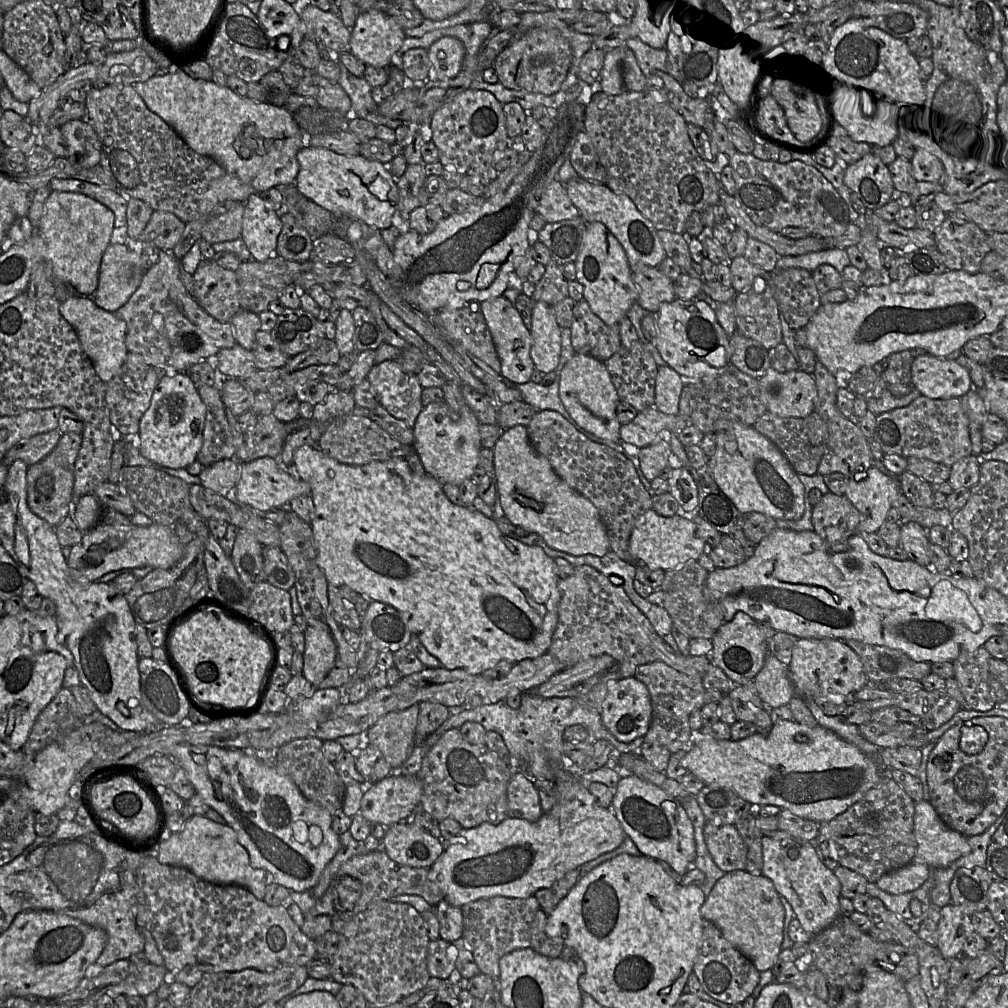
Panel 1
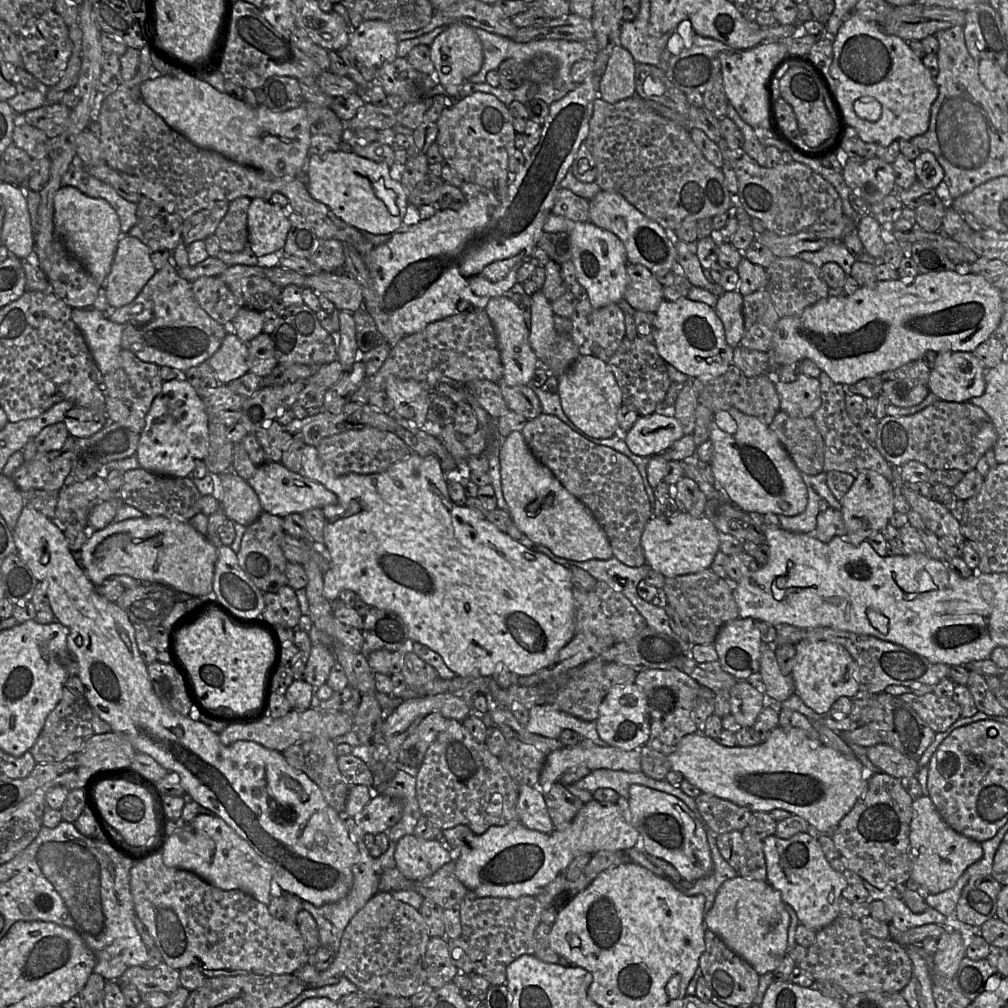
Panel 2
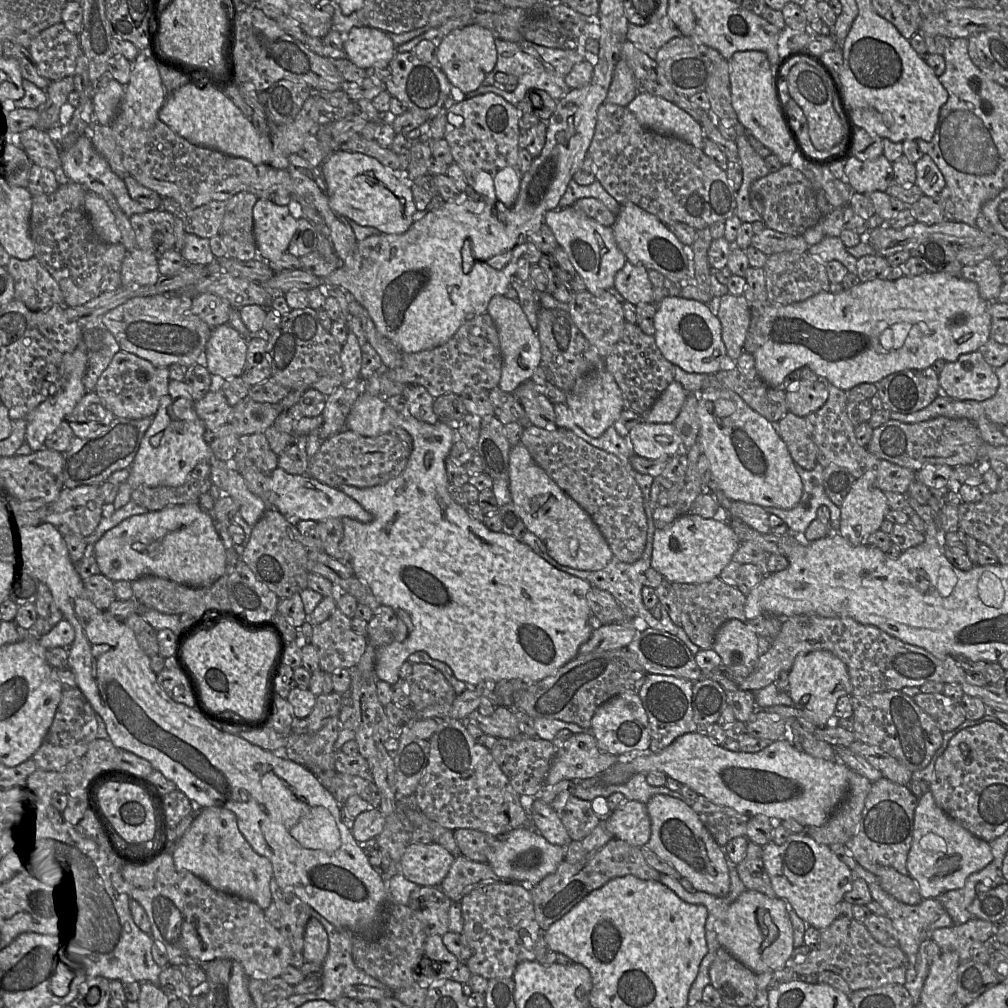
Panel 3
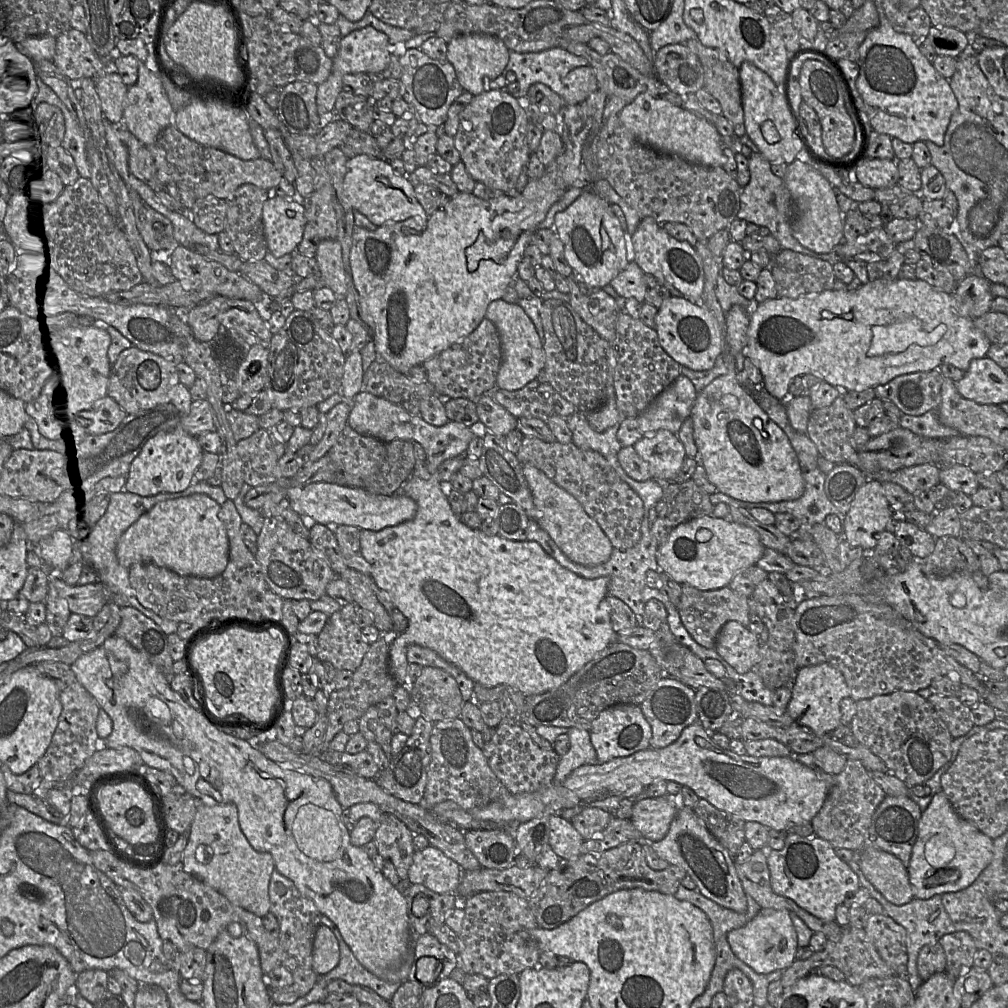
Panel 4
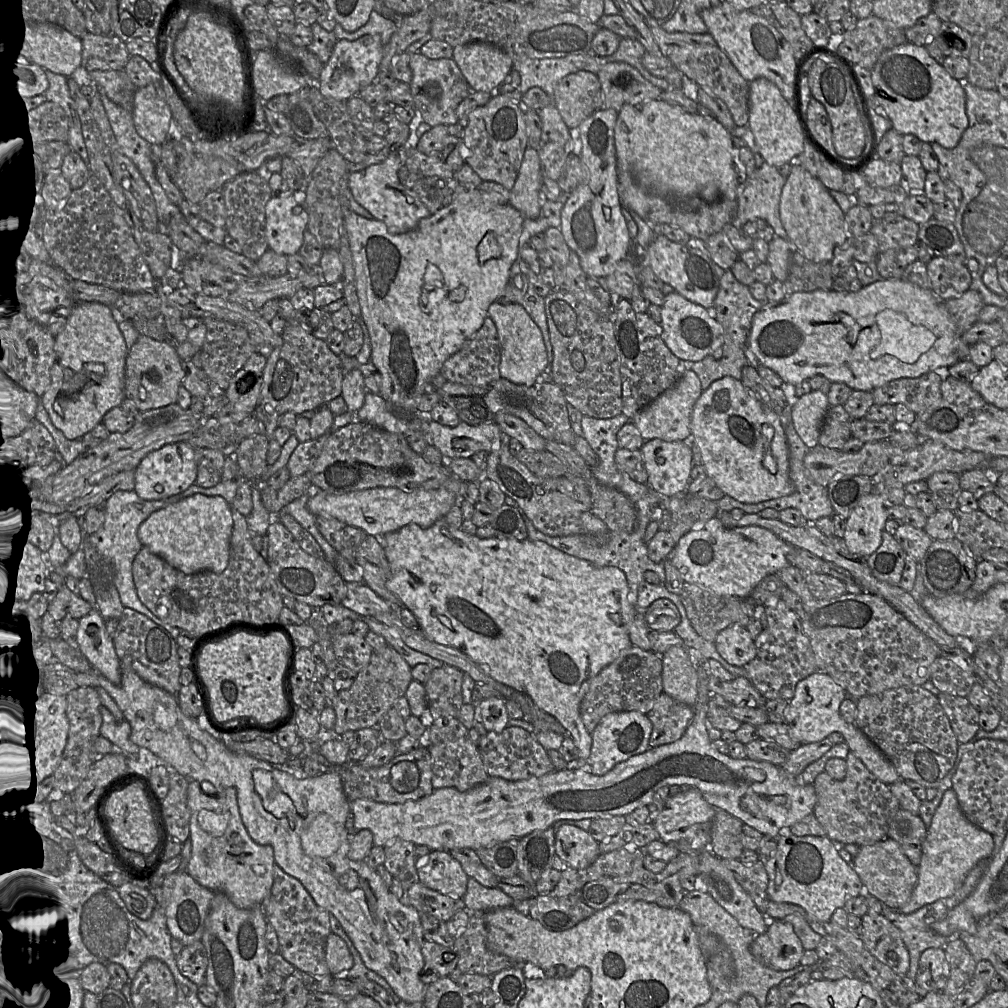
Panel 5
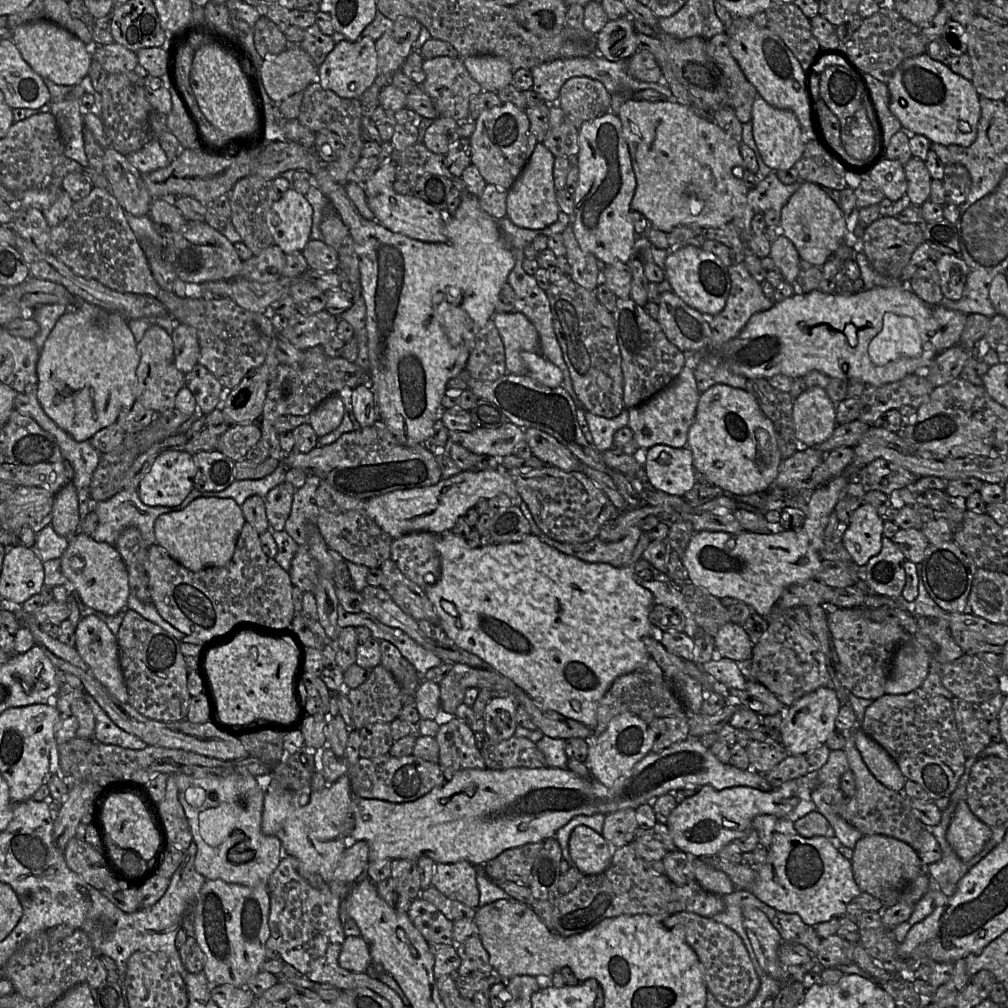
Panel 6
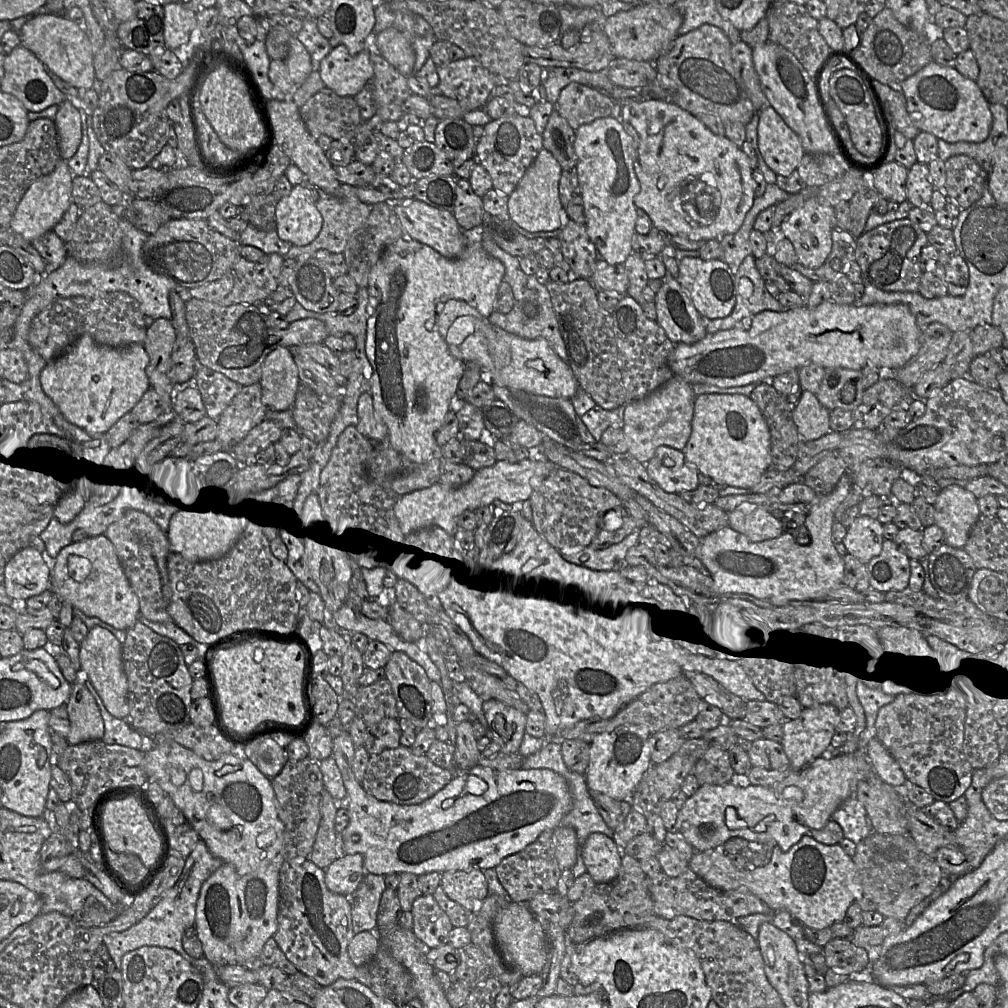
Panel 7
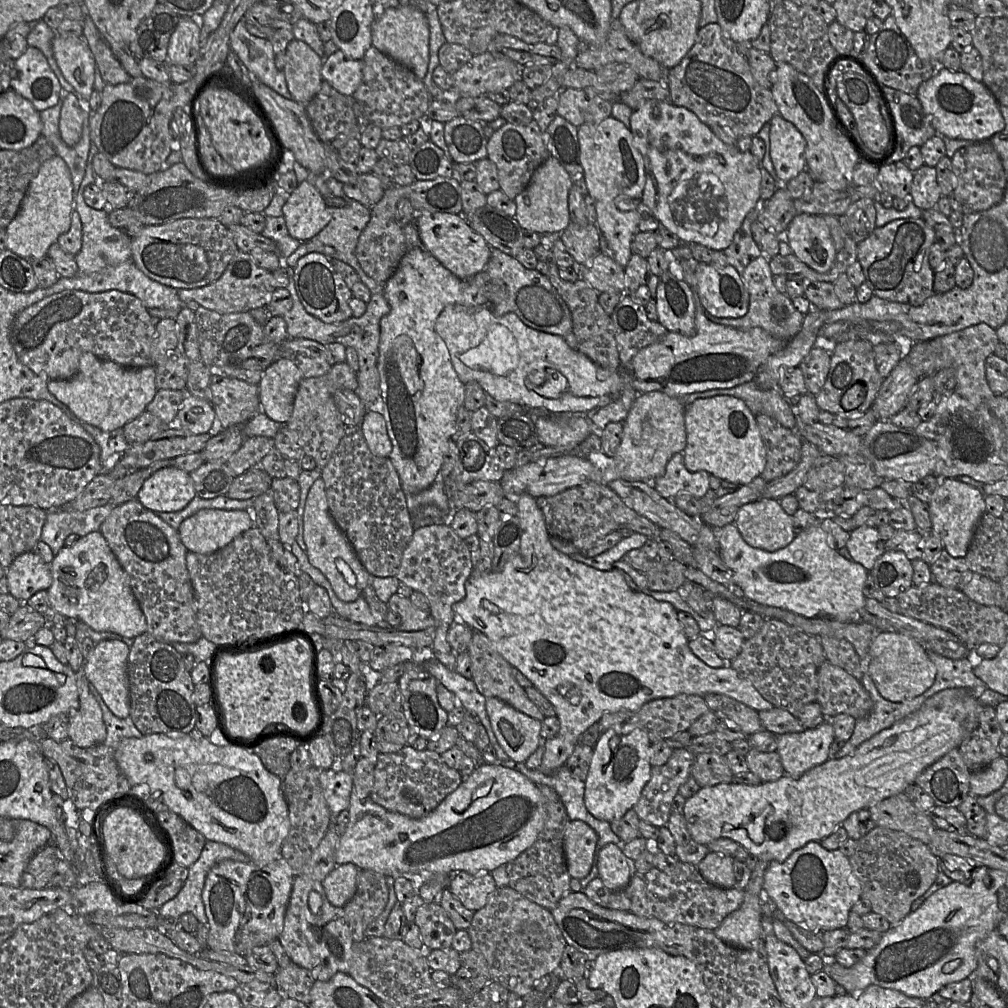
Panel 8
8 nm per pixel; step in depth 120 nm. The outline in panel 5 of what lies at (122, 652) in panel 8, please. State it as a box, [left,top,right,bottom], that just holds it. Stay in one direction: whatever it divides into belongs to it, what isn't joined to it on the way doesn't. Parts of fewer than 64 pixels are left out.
[67,609,121,686]

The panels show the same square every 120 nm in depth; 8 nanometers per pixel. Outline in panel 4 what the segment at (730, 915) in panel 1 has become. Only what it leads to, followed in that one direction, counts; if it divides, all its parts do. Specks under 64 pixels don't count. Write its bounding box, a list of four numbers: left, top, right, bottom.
[727,909,798,974]

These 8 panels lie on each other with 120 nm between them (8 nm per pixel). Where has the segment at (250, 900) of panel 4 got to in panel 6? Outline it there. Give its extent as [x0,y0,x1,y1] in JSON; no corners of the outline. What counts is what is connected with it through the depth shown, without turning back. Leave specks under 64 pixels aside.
[174,772,283,887]

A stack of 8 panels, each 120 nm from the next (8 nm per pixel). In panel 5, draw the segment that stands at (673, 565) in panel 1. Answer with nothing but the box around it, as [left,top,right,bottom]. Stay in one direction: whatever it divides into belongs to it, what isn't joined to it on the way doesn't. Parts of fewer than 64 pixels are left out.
[669,517,792,599]

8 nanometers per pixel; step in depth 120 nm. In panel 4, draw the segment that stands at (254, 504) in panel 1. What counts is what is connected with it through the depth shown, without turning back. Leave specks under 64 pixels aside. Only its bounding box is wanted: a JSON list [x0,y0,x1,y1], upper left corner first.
[286,482,417,531]

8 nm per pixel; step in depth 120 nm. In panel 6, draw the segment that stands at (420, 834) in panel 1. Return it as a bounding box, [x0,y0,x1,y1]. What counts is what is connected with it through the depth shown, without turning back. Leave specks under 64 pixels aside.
[431,861,480,909]

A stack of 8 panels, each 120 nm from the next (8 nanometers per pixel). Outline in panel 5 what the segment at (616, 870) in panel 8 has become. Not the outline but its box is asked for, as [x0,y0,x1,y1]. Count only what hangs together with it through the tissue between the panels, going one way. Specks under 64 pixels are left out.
[555,824,601,869]

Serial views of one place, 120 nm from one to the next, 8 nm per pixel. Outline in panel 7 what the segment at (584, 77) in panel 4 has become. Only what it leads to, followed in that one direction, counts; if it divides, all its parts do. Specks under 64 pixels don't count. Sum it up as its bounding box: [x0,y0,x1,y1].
[555,82,615,130]

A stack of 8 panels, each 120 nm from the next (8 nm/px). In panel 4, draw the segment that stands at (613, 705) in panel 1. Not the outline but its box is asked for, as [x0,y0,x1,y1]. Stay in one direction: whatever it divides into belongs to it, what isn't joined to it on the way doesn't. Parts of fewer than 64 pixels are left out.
[589,704,652,764]

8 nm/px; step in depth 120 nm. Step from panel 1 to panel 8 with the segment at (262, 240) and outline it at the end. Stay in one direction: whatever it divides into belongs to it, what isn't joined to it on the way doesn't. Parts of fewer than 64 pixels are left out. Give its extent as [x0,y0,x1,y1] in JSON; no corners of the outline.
[282,180,330,242]

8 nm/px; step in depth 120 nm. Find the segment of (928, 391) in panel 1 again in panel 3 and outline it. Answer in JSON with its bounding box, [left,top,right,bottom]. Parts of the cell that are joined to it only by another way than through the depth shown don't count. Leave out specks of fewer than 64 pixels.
[938,351,999,401]

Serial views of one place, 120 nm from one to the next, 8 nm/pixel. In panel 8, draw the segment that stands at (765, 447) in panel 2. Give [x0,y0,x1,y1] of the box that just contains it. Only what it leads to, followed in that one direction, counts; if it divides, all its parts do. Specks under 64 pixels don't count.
[682,395,766,485]

